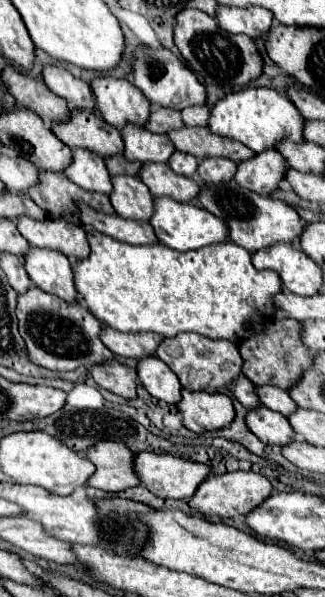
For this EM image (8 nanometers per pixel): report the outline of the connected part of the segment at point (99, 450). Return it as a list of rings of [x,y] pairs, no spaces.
[[[99,441],[91,449],[85,449],[83,457],[91,459],[95,465],[95,473],[87,479],[89,487],[115,493],[139,485],[139,479],[131,469],[133,455],[123,443]]]

